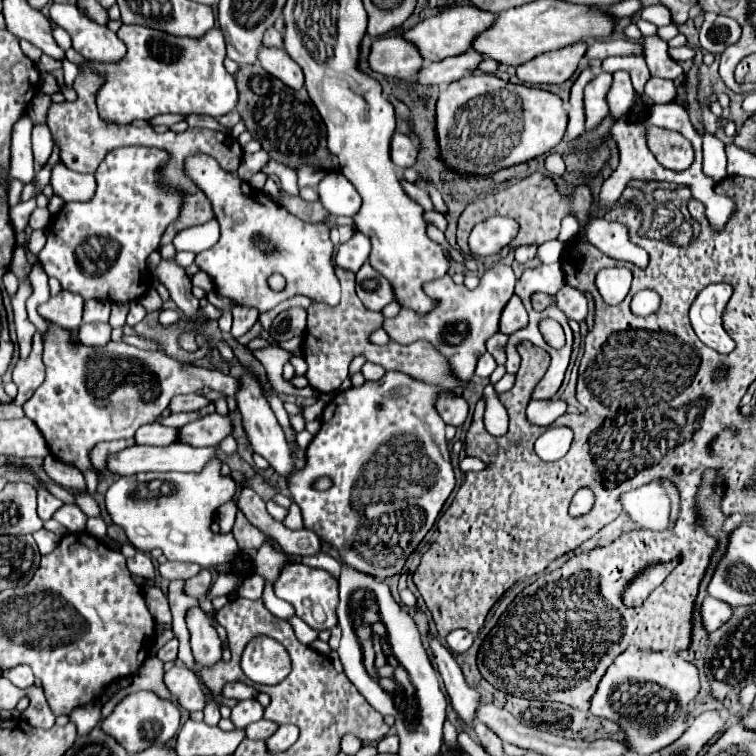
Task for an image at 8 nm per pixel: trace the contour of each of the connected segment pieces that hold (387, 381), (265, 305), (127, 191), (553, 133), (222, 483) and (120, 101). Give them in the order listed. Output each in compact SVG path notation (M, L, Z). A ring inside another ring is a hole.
M386 372L382 376L382 380L366 380L362 386L350 386L348 390L344 392L338 392L324 408L322 412L322 428L320 432L314 436L314 440L310 442L308 450L306 450L306 458L308 458L308 464L298 470L296 474L290 476L288 480L288 488L292 492L292 498L294 502L300 506L302 510L302 516L304 516L304 526L308 530L314 530L322 540L330 542L336 546L338 554L342 560L346 560L346 564L350 564L352 568L358 568L362 572L370 572L372 576L378 576L378 578L390 578L394 574L398 574L402 568L404 568L404 562L408 560L408 556L416 550L416 546L422 542L422 538L428 534L428 530L434 526L446 498L450 496L450 492L454 490L454 470L452 470L452 464L450 464L450 452L448 452L448 444L446 444L446 438L444 438L444 426L442 424L442 418L438 416L438 412L434 412L434 396L438 396L438 392L442 392L444 388L442 386L430 386L430 384L422 384L402 372ZM322 476L328 476L332 480L332 486L328 490L316 490L314 488L314 482Z
M210 156L188 158L186 172L210 198L222 230L218 244L196 254L194 260L196 266L212 278L214 290L220 296L230 298L240 306L252 306L258 312L268 312L296 294L328 306L340 302L340 282L332 264L334 244L330 242L330 228L326 224L316 226L298 220L262 190L224 172ZM274 272L286 278L286 288L282 292L272 292L268 288L266 280Z
M126 146L110 152L96 172L94 196L88 202L68 202L54 216L48 228L48 242L40 252L46 274L56 278L64 290L80 294L84 300L130 302L146 294L152 286L146 258L158 248L164 230L178 218L184 202L184 194L180 190L160 184L160 172L168 158L168 152L144 146Z
M476 72L448 86L450 86L448 90L450 102L446 102L442 94L442 100L436 106L436 122L438 122L436 132L438 132L438 146L440 146L442 160L452 170L458 170L464 174L492 174L500 168L548 154L560 144L566 132L568 114L564 110L562 100L556 94L546 92L542 88L504 82L498 76L486 74L486 72Z
M220 460L206 464L206 472L142 472L118 478L106 492L106 508L114 524L122 526L130 544L142 552L160 548L168 560L194 562L202 568L228 564L240 556L232 534L214 534L210 530L218 506L232 500L236 484L220 474Z
M122 24L118 30L118 38L126 42L128 54L122 64L94 64L88 62L94 70L106 76L106 84L98 90L96 104L100 117L107 123L118 125L132 124L134 120L150 120L158 114L208 114L220 118L236 108L238 90L236 80L226 72L224 58L226 46L222 40L220 28L210 28L202 38L188 36L172 36L164 30L154 30L138 24Z

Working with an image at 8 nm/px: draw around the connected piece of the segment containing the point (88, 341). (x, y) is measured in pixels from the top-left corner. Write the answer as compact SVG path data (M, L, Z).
M82 324L80 342L84 346L106 346L110 342L110 324Z

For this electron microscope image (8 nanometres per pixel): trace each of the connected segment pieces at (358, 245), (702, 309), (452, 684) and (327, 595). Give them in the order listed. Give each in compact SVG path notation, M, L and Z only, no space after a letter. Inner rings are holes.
M356 231L352 240L338 246L336 256L334 256L334 264L340 266L342 270L356 274L362 268L362 264L368 260L370 251L371 242L368 240L368 236Z
M710 284L696 296L690 308L690 322L696 336L720 354L728 354L734 348L734 340L722 326L722 314L730 296L730 284Z
M430 638L430 646L432 646L436 666L442 674L442 680L444 680L444 686L450 696L454 712L466 722L468 728L474 728L476 710L480 706L480 692L466 684L460 666L452 658L452 654L436 638Z
M288 562L276 584L274 592L278 598L290 602L296 610L296 616L302 618L306 624L310 624L316 630L330 630L336 626L336 604L338 604L338 580L320 568L310 568L302 562Z

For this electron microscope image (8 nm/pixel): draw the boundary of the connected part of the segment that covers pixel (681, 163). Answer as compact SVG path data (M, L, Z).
M650 126L647 132L647 144L650 152L665 168L682 171L693 162L692 144L678 132Z

